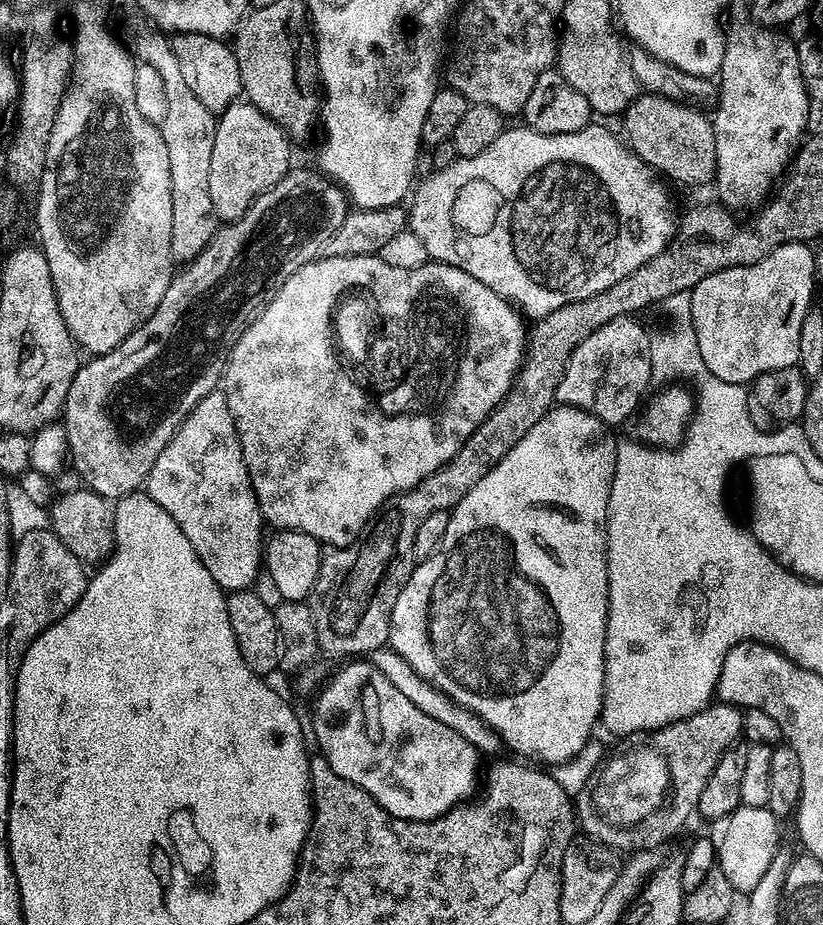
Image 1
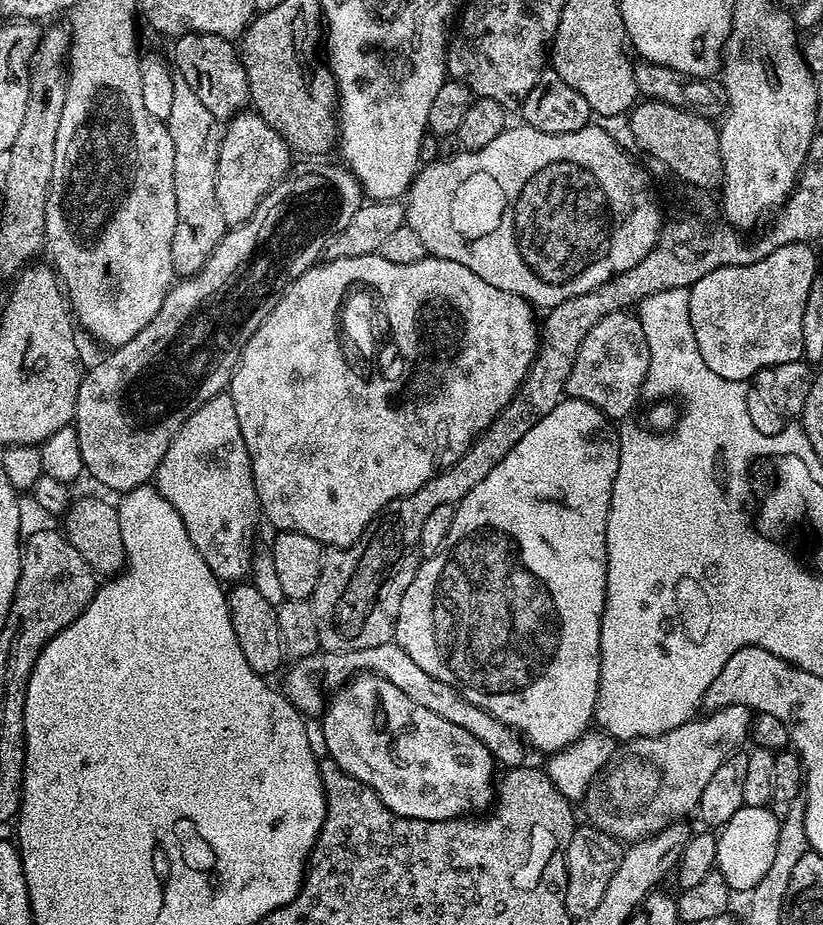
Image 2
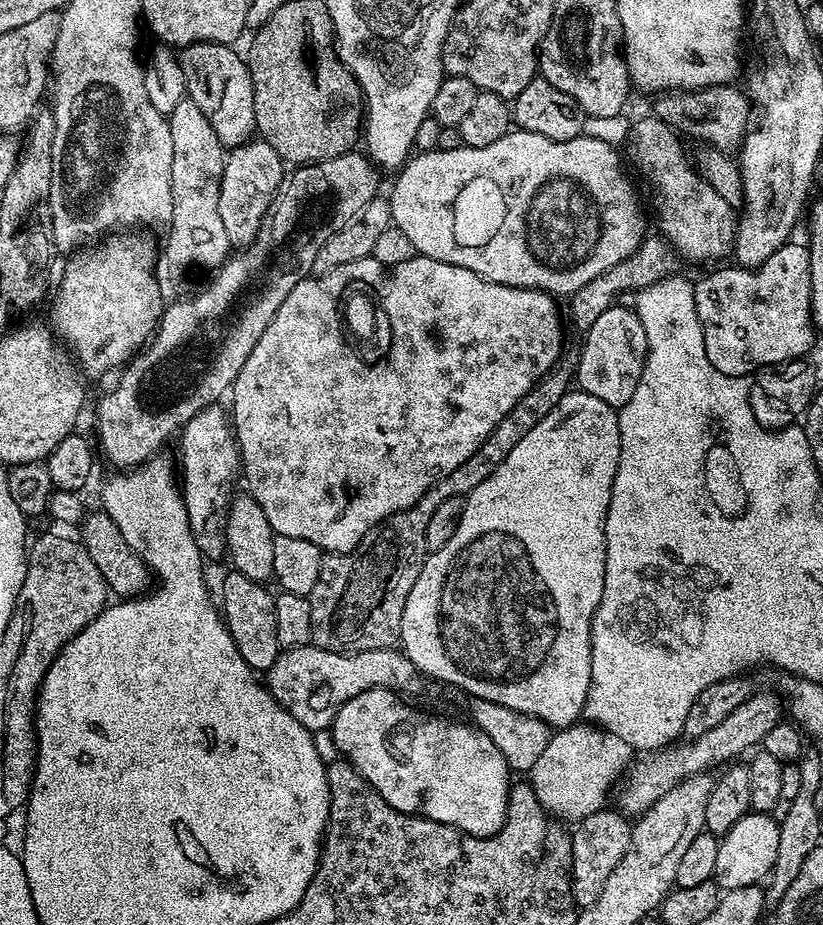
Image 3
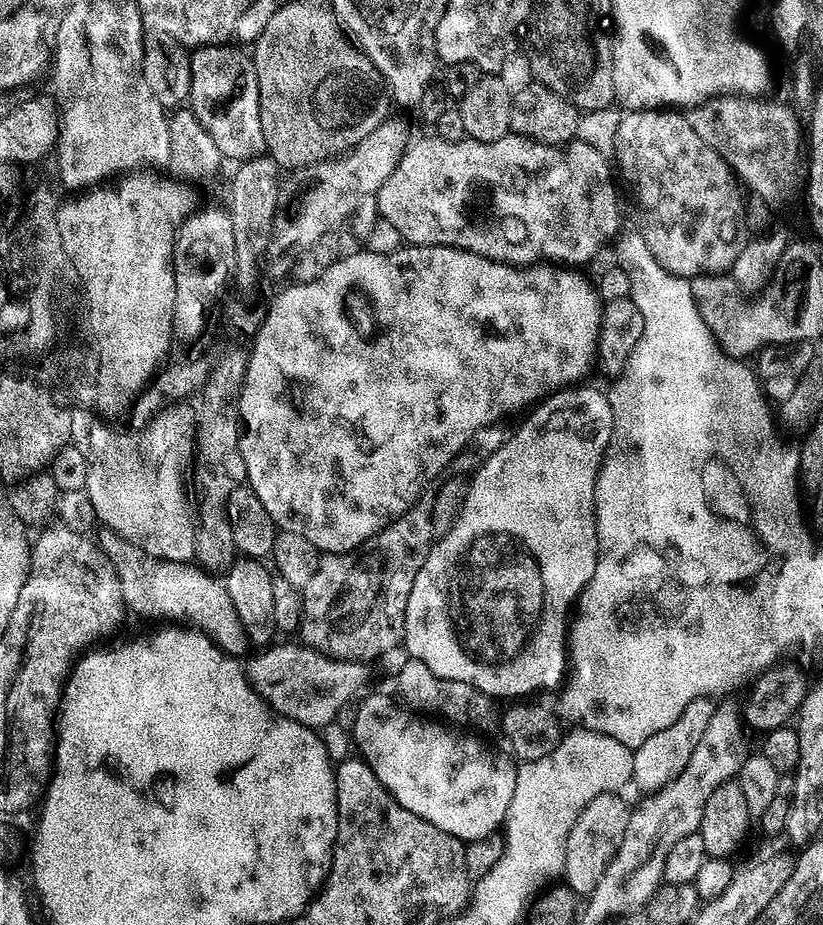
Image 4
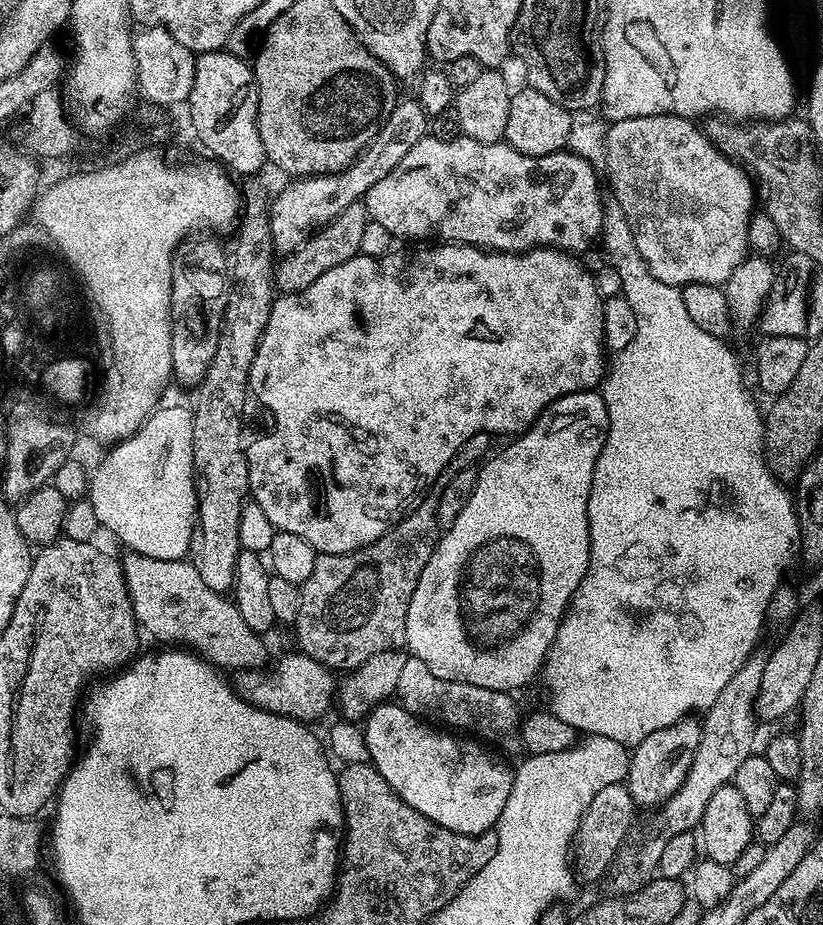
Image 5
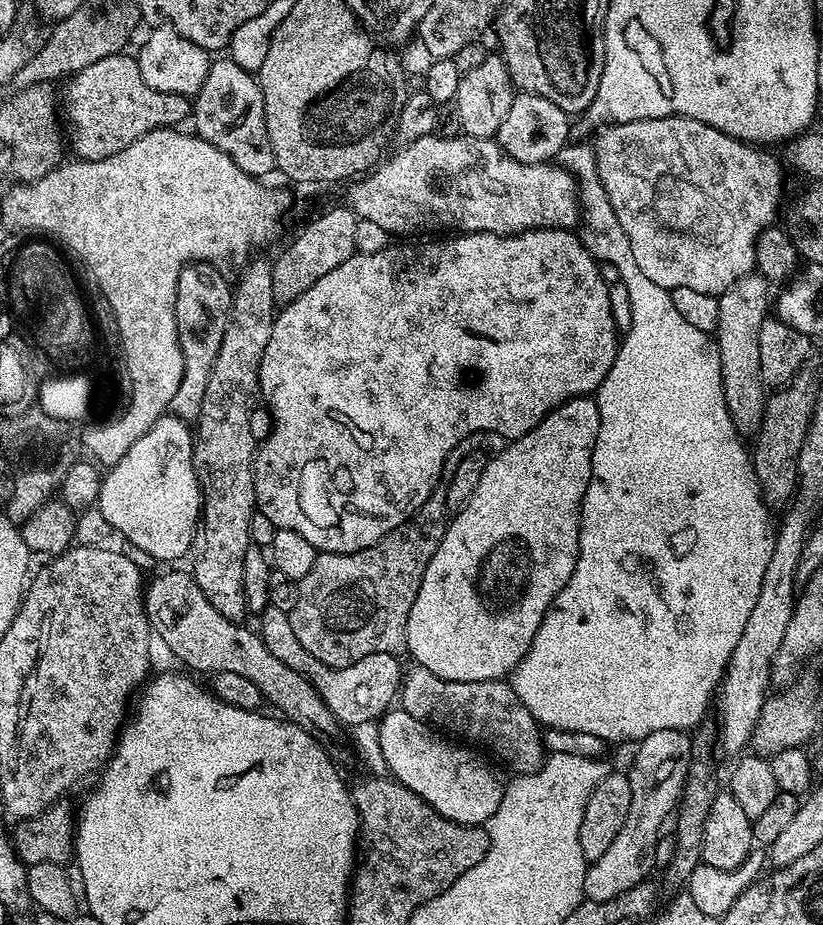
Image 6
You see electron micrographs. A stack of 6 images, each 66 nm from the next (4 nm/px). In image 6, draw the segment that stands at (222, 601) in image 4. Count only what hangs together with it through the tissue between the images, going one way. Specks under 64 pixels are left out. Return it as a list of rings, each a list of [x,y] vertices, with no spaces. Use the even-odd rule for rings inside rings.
[[[187,571],[164,572],[147,581],[144,589],[144,612],[148,615],[148,627],[160,635],[160,640],[193,673],[229,672],[242,674],[258,686],[261,697],[277,708],[285,720],[298,725],[311,736],[332,736],[338,723],[323,698],[302,673],[296,673],[274,658],[267,650],[259,631],[243,628],[243,623],[226,618],[210,606],[210,598],[202,594],[195,579]]]

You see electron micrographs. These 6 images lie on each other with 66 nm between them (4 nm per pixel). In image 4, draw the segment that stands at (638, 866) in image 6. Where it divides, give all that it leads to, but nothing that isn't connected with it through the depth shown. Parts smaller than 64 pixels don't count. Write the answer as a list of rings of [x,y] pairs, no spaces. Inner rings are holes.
[[[699,696],[686,706],[686,710],[666,730],[658,730],[651,738],[646,738],[642,746],[634,749],[634,770],[632,771],[631,783],[641,788],[641,793],[651,794],[665,788],[672,780],[676,779],[682,770],[686,770],[686,762],[690,762],[690,754],[694,754],[694,746],[706,734],[706,726],[710,726],[710,718],[716,713],[717,705],[711,696]]]

